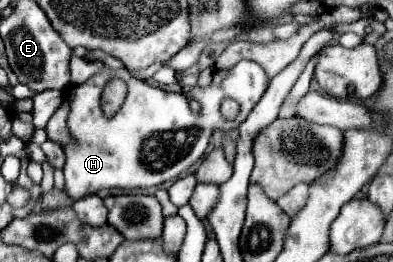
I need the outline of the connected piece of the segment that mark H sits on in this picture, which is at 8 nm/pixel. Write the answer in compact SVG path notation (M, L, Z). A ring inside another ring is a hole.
M239 61L231 69L215 69L209 87L193 87L191 95L185 95L169 93L145 81L133 79L127 69L111 71L107 67L103 73L93 75L89 81L69 91L71 113L67 123L75 143L65 145L65 191L73 199L81 199L101 189L149 189L177 179L199 157L203 157L215 131L225 133L238 128L245 121L267 91L269 81L271 79L255 61ZM115 77L127 83L129 93L117 115L107 119L99 101L107 81ZM223 97L230 97L240 105L239 114L232 121L223 119L219 113L219 103ZM191 99L199 99L199 115L189 109Z

